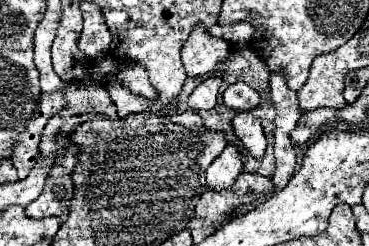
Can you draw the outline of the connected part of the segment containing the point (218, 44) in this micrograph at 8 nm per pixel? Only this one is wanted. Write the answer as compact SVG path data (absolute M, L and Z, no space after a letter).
M195 27L195 31L185 41L183 51L181 51L183 65L185 65L185 71L189 77L201 77L201 73L211 73L219 61L225 61L229 57L229 53L231 53L231 45L225 39L211 37L203 27Z

